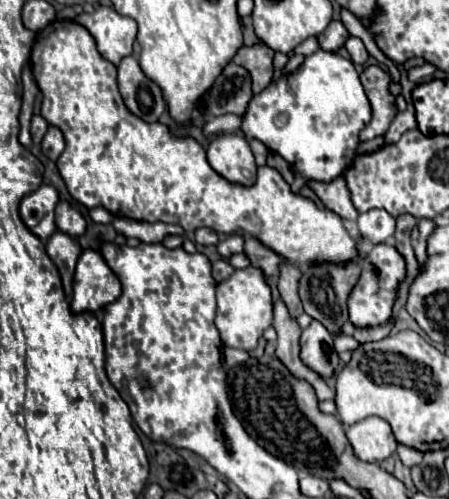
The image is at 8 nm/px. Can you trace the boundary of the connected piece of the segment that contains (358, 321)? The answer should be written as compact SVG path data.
M387 243L373 245L373 249L367 253L363 259L363 271L359 275L359 281L355 283L349 299L347 299L347 311L349 311L349 321L355 327L375 327L391 317L391 309L397 301L397 287L405 279L407 267L403 255Z

